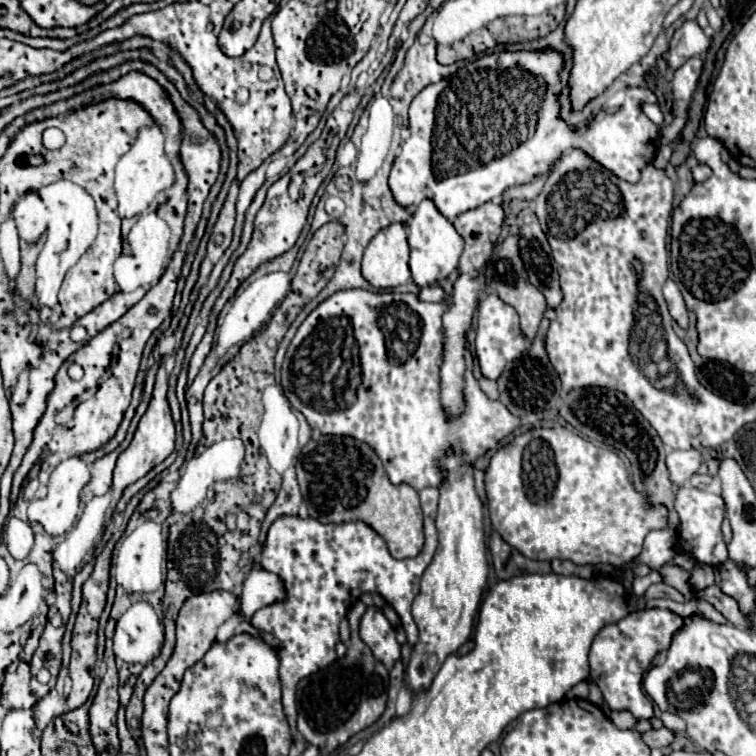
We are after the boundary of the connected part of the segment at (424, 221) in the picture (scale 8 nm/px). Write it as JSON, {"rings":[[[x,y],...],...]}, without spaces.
{"rings":[[[424,199],[408,221],[408,247],[410,247],[410,273],[418,287],[430,287],[436,281],[444,281],[458,265],[464,239],[456,233],[454,225],[434,207],[430,199]]]}

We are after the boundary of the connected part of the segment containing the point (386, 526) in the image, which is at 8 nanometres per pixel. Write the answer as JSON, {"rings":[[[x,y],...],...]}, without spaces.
{"rings":[[[340,435],[310,439],[302,449],[296,475],[312,517],[322,523],[344,523],[356,519],[368,523],[380,537],[384,537],[394,559],[416,557],[420,553],[424,531],[418,491],[404,483],[392,485],[382,461],[368,443]]]}

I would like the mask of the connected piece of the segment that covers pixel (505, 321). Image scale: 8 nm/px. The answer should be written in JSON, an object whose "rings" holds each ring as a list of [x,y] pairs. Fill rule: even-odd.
{"rings":[[[490,291],[478,309],[478,331],[476,331],[476,341],[474,341],[474,349],[476,349],[482,375],[488,379],[498,379],[504,367],[516,357],[520,357],[520,353],[530,349],[530,345],[532,341],[524,337],[524,333],[520,333],[520,321],[518,321],[516,309],[500,301],[500,297],[494,291]]]}

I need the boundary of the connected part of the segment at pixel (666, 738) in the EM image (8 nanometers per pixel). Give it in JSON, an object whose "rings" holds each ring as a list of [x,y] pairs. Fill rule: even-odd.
{"rings":[[[662,727],[662,729],[650,729],[650,731],[644,731],[642,733],[642,739],[652,749],[654,747],[666,747],[666,745],[672,743],[674,733],[670,729],[666,729],[666,727]]]}

